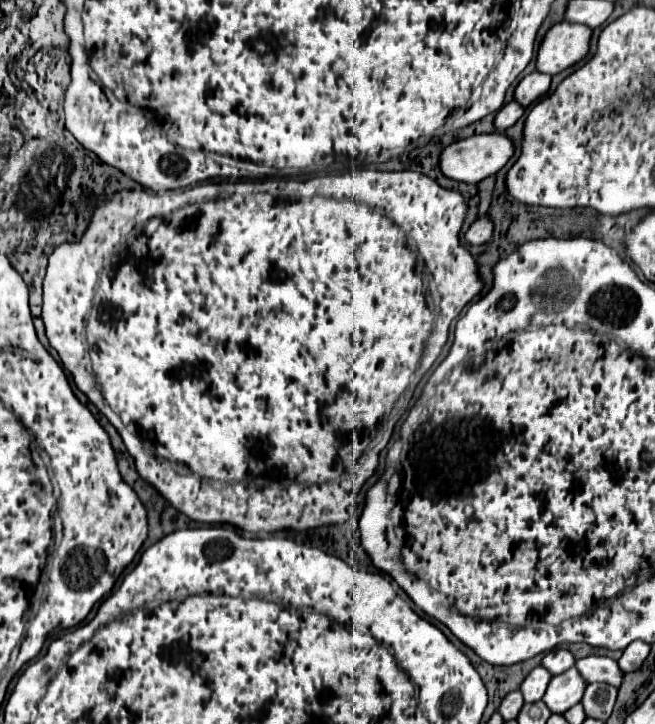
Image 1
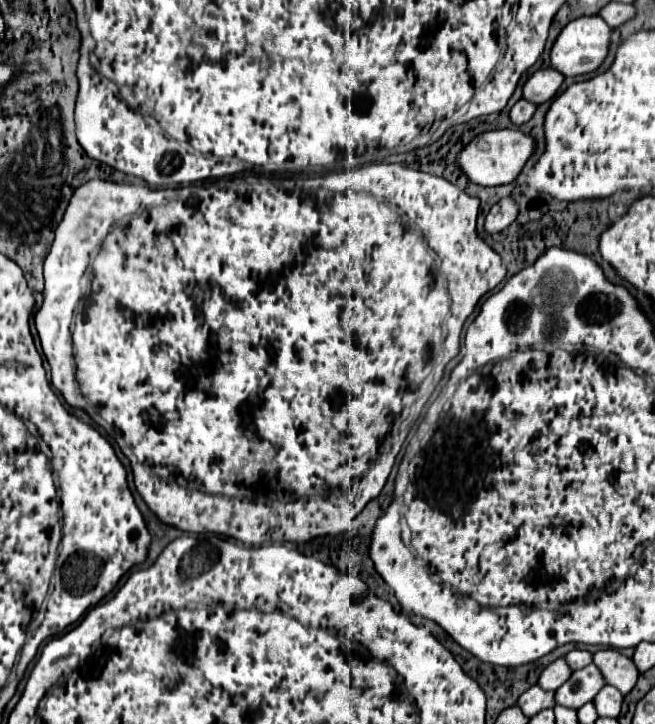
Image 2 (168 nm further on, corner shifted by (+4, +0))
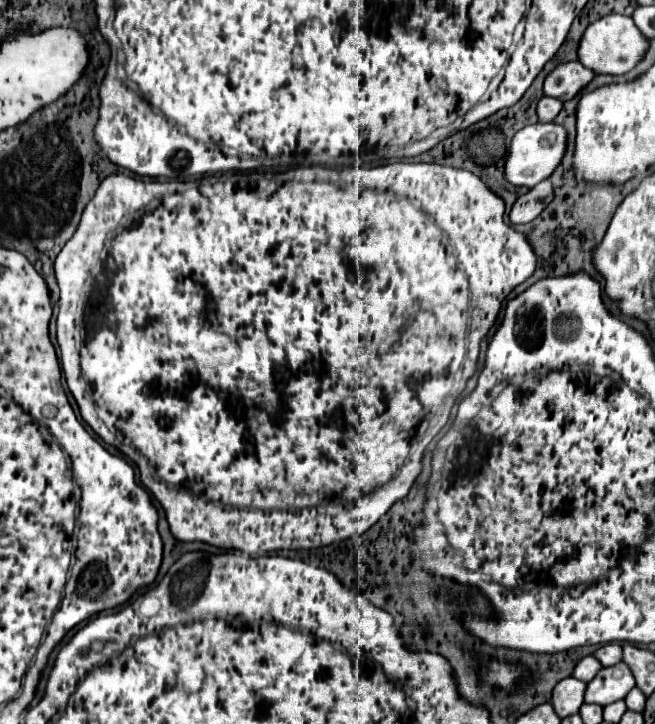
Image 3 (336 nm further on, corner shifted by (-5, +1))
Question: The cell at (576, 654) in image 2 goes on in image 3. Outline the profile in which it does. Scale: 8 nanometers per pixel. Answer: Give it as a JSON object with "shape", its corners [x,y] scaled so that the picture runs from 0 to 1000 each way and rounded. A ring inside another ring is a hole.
{"shape":[[[931,888],[931,891],[919,891],[907,899],[907,907],[922,919],[940,919],[947,916],[947,907],[950,907],[950,894],[944,888]]]}

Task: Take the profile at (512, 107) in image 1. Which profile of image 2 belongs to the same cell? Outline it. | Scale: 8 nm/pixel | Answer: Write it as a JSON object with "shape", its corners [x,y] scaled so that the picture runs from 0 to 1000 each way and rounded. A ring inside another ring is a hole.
{"shape":[[[795,135],[795,138],[780,149],[780,166],[783,166],[783,171],[795,174],[795,171],[808,169],[808,166],[814,163],[814,157],[817,157],[817,149],[820,149],[820,144],[805,141],[802,135]]]}

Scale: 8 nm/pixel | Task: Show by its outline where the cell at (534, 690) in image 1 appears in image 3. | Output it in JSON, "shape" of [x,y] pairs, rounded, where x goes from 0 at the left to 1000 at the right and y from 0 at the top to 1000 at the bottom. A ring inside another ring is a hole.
{"shape":[[[898,905],[898,907],[892,907],[892,910],[882,913],[882,919],[873,927],[873,935],[882,938],[882,941],[898,943],[913,930],[913,924],[919,924],[919,919],[904,905]]]}

